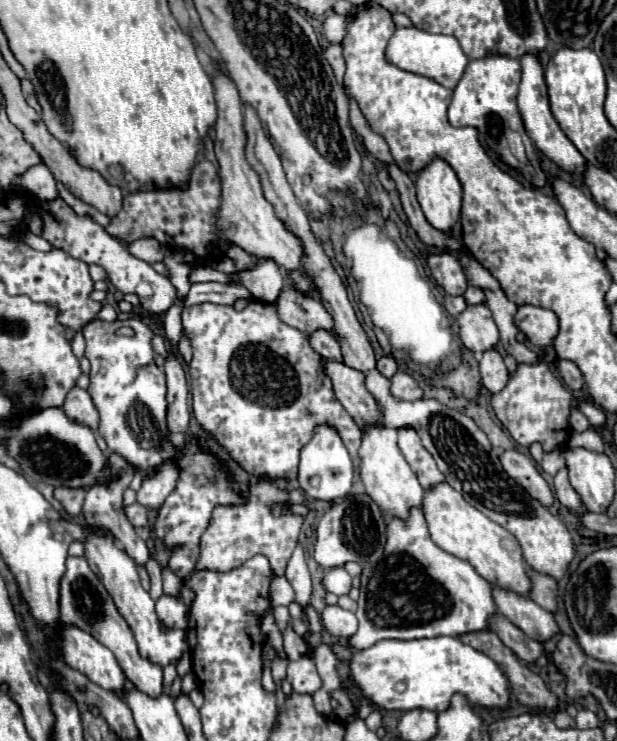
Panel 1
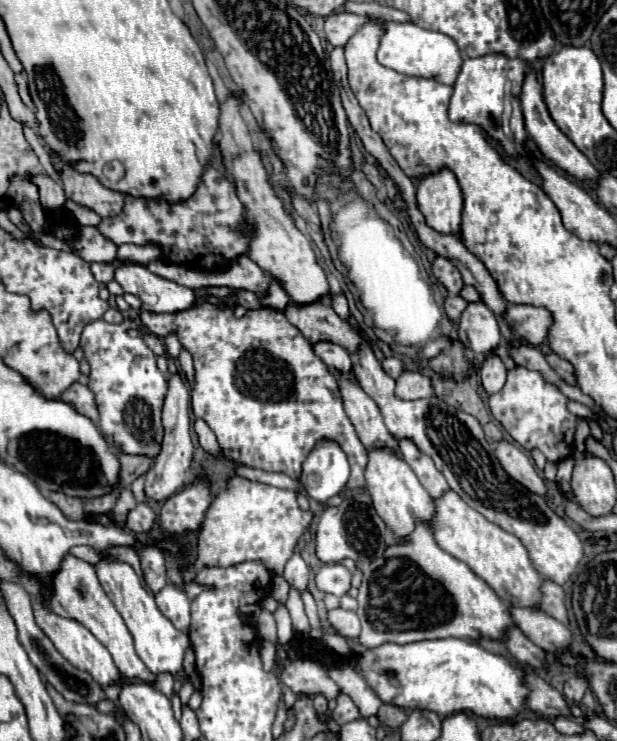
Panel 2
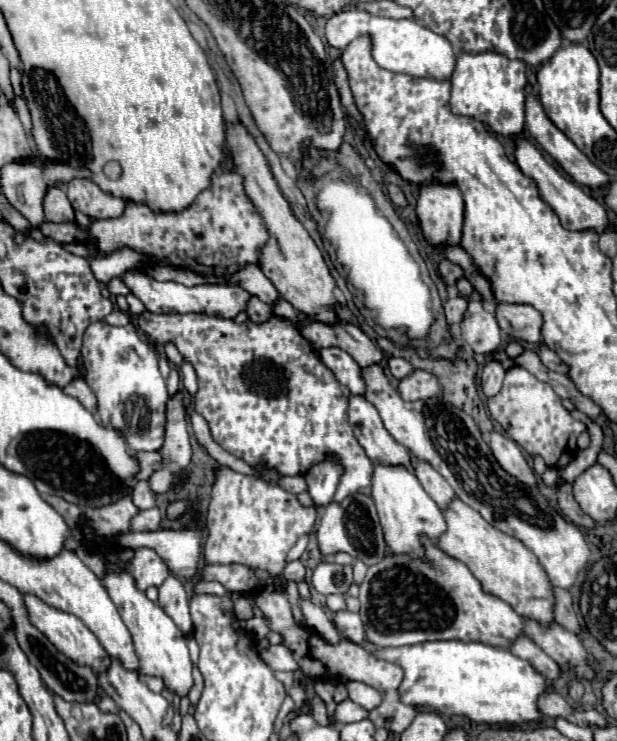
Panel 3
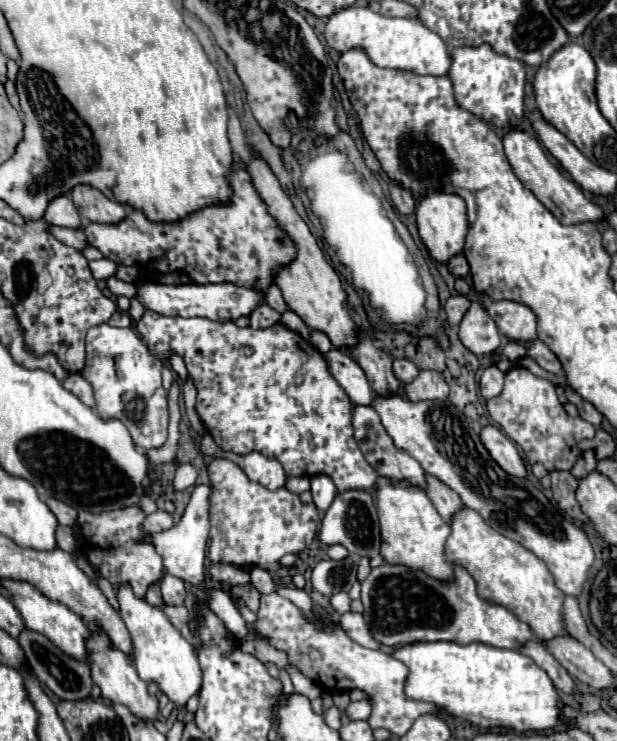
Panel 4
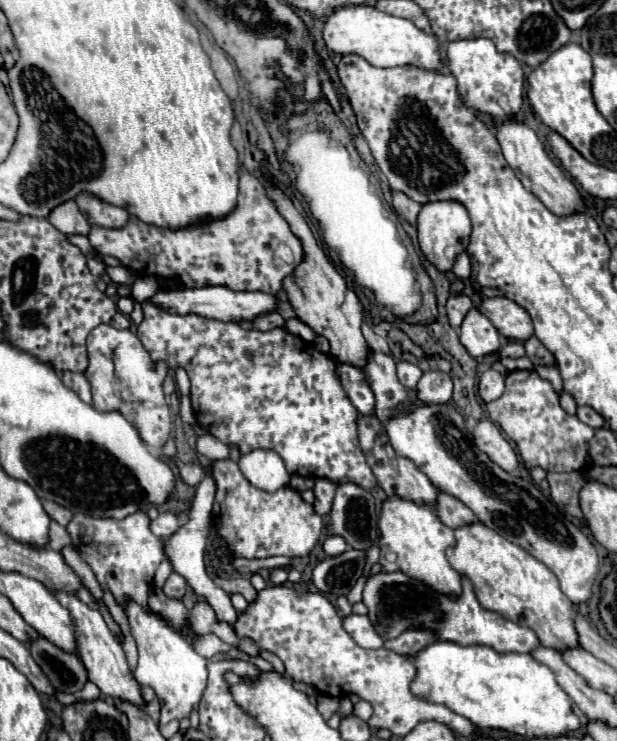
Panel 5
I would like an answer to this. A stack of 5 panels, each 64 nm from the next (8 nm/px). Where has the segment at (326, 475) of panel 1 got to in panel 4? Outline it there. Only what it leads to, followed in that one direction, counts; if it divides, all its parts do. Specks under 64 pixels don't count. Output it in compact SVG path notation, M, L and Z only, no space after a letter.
M316 474L316 476L310 476L310 492L312 492L316 508L324 512L324 510L328 510L328 506L332 504L332 500L336 496L336 486L330 476Z

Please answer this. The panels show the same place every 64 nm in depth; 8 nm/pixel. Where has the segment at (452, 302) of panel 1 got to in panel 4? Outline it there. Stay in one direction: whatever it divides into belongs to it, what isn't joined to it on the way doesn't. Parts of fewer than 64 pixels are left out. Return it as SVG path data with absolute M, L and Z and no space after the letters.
M450 296L448 302L444 304L448 324L450 326L458 326L460 320L464 318L464 312L468 310L468 306L470 306L470 300L466 296Z

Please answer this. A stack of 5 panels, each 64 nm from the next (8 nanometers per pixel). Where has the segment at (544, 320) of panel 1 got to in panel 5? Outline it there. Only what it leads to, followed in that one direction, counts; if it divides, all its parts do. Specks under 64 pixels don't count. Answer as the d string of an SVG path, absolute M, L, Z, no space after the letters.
M500 296L484 298L482 304L478 306L478 310L484 316L488 316L488 320L496 326L496 330L502 336L506 336L510 340L524 342L534 334L530 314L508 298L500 298Z

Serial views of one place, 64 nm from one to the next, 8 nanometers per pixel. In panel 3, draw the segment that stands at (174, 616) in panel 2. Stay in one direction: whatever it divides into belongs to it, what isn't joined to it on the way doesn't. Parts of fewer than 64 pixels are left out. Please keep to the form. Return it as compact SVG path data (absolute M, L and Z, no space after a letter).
M168 576L166 582L158 588L158 604L164 608L164 612L174 620L174 624L184 632L192 632L192 620L189 611L189 596L184 592L182 584Z

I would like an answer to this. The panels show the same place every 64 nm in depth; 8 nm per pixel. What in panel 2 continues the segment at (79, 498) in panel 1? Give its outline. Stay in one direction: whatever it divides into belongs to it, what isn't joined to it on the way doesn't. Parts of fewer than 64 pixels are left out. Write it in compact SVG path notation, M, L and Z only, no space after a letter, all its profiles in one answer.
M50 492L50 500L64 512L64 516L68 520L82 520L84 518L82 500L76 500L72 496L64 496L64 492Z

